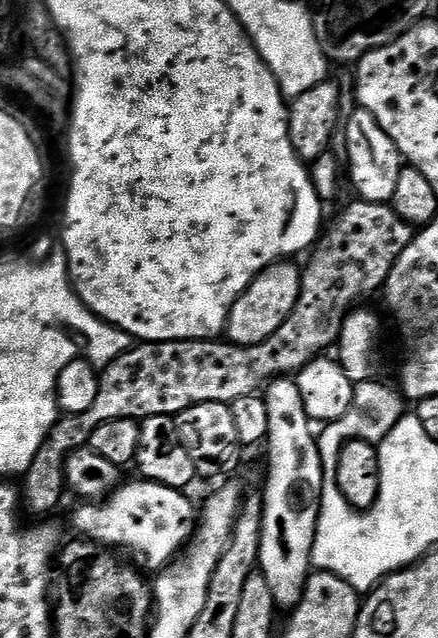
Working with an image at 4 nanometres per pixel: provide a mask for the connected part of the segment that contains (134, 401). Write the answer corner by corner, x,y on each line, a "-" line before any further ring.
358,198
352,199
352,201
352,204
345,205
336,214
332,224
330,221
322,229
321,235
310,253
311,261
308,262
307,268
305,264
302,269
303,277
297,306
293,306
289,318
285,322
281,322
277,334
273,334
268,340
257,346
248,348
241,348
237,344
224,342
219,338
214,340
170,340
156,344
139,342
102,369
97,399
93,401
93,406
89,406
89,410
85,410
81,414
60,415
49,430
45,442
41,442
41,450
37,450
37,454
33,454
33,462
29,466
29,470
21,477
22,507
26,511
28,508
33,515
39,516
35,518
43,518
46,517
43,516
46,512
53,511
62,502
63,492
65,496
67,488
67,475
65,474
67,460
78,448
90,445
91,435
93,430
97,430
97,426
110,420
142,422
154,416
176,417
179,413
205,402
231,405
237,398
256,395
272,380
298,374
311,360
326,353
326,348
330,344
332,347
338,341
339,331
343,328
343,320
347,317
348,312
356,306
362,305
366,301
363,300
366,296
371,296
374,292
376,295
382,289
397,258
401,258
405,246
409,246
409,242
416,234
416,229
412,224
405,222
390,203
369,202

